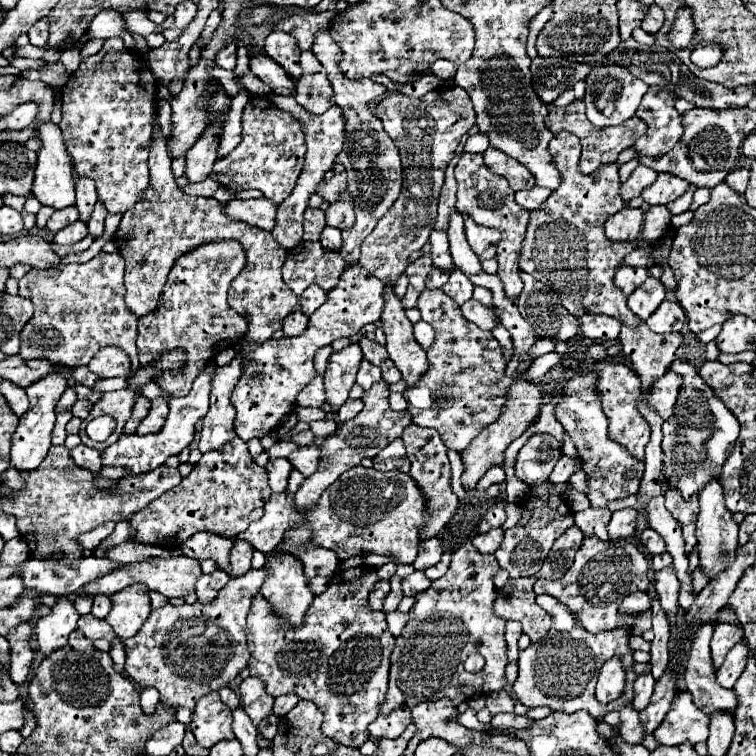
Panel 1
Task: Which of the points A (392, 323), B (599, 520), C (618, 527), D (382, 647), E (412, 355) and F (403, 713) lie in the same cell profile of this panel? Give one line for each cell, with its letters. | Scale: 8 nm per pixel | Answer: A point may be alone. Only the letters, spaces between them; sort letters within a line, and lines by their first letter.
A E
B
C
D
F

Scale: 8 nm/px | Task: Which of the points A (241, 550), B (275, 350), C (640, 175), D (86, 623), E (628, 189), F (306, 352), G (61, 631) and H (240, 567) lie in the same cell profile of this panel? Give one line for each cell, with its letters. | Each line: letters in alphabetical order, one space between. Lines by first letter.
A H
B F
C E
D
G

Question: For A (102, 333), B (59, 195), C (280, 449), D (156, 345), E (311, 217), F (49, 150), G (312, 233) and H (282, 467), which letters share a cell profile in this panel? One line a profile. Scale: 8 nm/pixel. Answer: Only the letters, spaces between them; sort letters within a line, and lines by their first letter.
A
B F
C
D
E G
H

